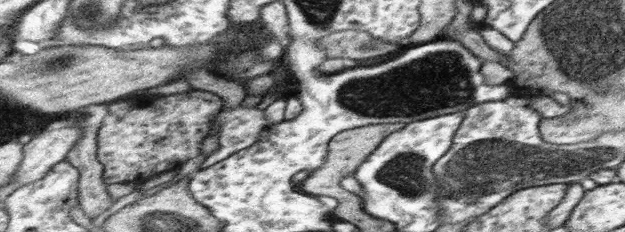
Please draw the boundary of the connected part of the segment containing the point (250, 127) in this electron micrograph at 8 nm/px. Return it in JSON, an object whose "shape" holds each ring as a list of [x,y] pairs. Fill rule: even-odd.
{"shape":[[[255,109],[222,111],[220,117],[216,116],[215,121],[220,123],[217,133],[219,148],[211,152],[201,163],[202,170],[212,167],[219,161],[224,161],[233,153],[252,147],[263,131],[274,125],[266,121],[264,111],[259,112]]]}

